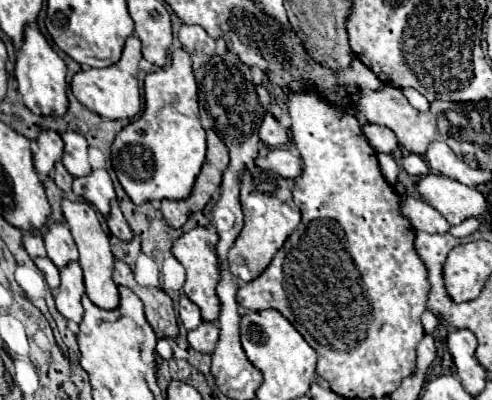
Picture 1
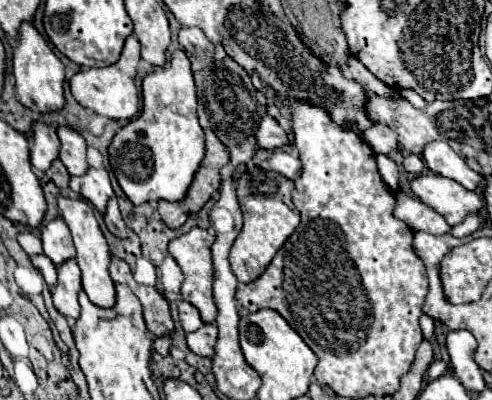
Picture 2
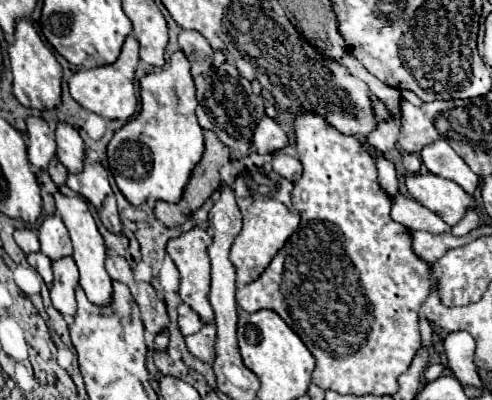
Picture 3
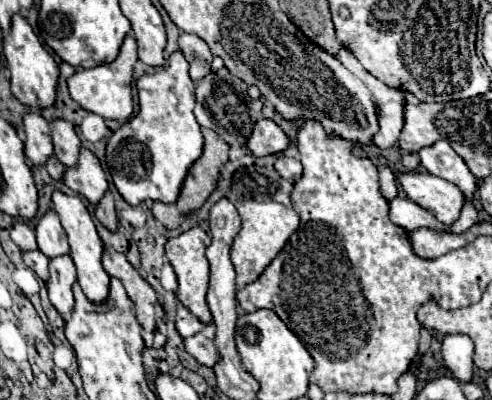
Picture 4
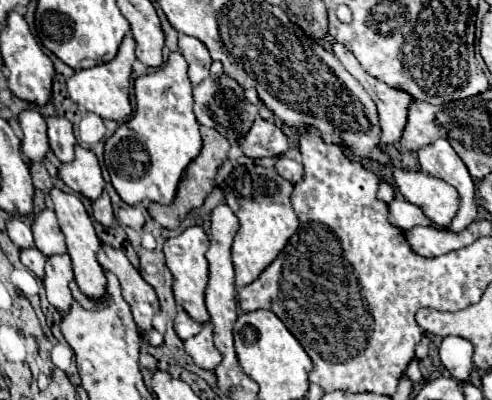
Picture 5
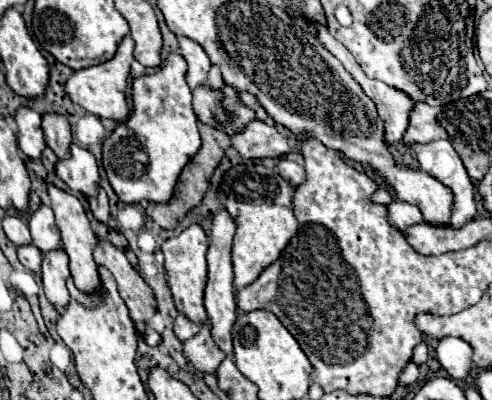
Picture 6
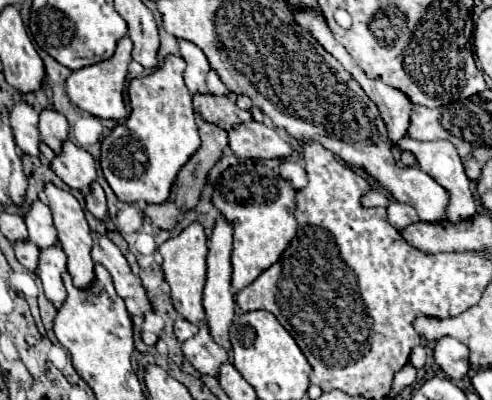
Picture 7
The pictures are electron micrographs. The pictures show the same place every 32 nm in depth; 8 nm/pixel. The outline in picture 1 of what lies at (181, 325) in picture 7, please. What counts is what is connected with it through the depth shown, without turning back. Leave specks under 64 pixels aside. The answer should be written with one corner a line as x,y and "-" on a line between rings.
186,296
180,298
180,320
182,320
182,326
186,330
194,330
202,324
200,308
196,308
196,304
192,304

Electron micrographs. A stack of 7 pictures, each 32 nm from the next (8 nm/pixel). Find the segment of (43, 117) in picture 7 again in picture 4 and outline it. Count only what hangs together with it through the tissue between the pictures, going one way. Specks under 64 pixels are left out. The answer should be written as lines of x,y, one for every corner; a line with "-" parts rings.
60,118
52,120
52,144
54,144
54,156
64,166
76,164
76,156
82,144
74,126
68,120
60,120

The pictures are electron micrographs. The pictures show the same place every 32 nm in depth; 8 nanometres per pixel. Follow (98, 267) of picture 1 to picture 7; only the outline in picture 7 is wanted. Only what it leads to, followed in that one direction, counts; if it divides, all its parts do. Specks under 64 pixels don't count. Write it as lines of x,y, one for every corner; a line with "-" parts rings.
52,182
44,184
44,194
48,198
48,206
52,210
52,218
54,218
54,228
58,232
58,244
62,246
62,250
66,252
68,258
68,274
72,276
72,282
76,288
84,288
84,284
88,284
88,280
92,280
92,256
90,256
90,248
92,248
92,232
88,228
84,210
80,208
80,202
66,190
56,188

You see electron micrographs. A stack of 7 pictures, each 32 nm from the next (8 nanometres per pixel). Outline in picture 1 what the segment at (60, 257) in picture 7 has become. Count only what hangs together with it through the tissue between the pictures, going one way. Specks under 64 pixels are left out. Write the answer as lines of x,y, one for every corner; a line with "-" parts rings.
70,262
60,270
60,286
54,290
56,308
66,320
80,322
80,296
84,294
84,278
78,262

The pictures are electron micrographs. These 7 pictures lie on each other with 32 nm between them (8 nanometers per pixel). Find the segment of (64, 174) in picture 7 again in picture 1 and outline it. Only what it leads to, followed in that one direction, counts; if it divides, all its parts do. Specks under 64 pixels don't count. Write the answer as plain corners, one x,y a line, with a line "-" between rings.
104,168
92,170
88,176
82,176
82,178
74,178
72,190
80,198
84,198
92,206
96,206
102,216
108,216
108,212
110,212
110,204
108,202
112,198
116,198
112,180
110,180
110,176
108,176
108,172

